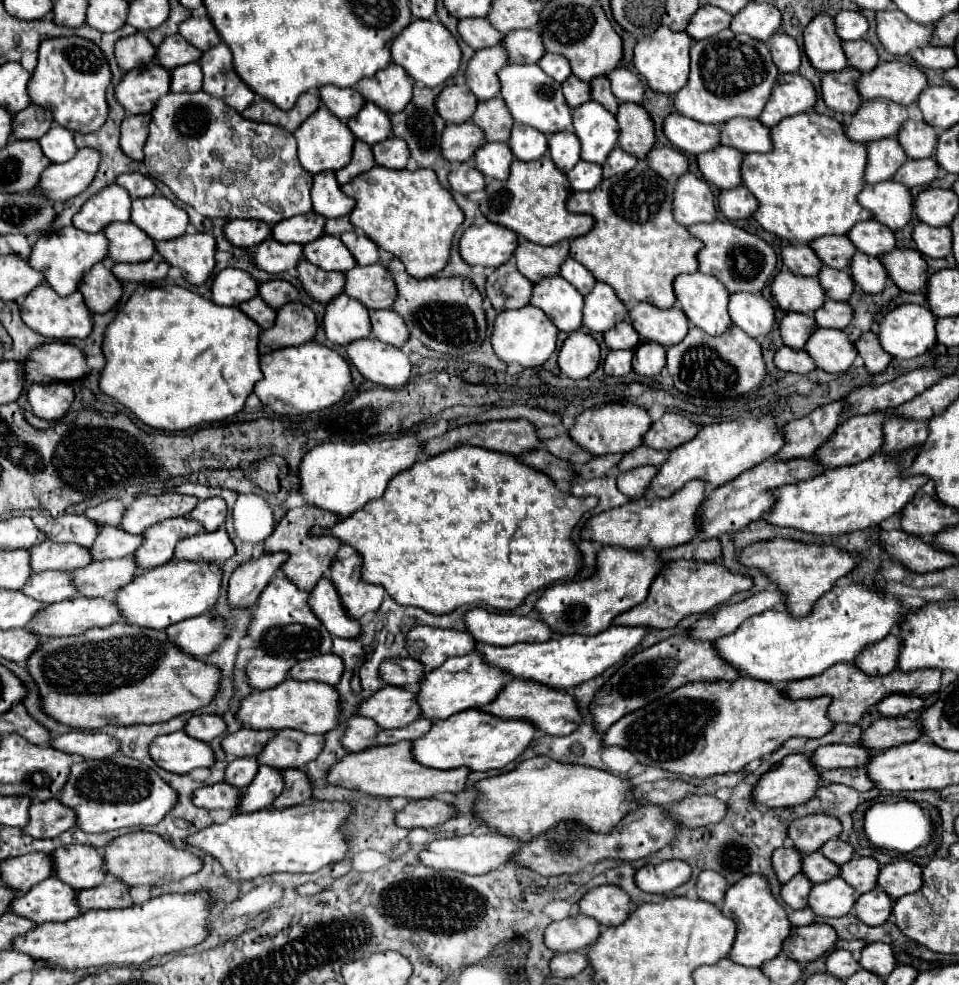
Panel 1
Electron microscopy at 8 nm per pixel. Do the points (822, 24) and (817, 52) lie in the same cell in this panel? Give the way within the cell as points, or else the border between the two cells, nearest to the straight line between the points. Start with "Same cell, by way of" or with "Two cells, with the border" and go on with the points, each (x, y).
Same cell, by way of (816, 49)

